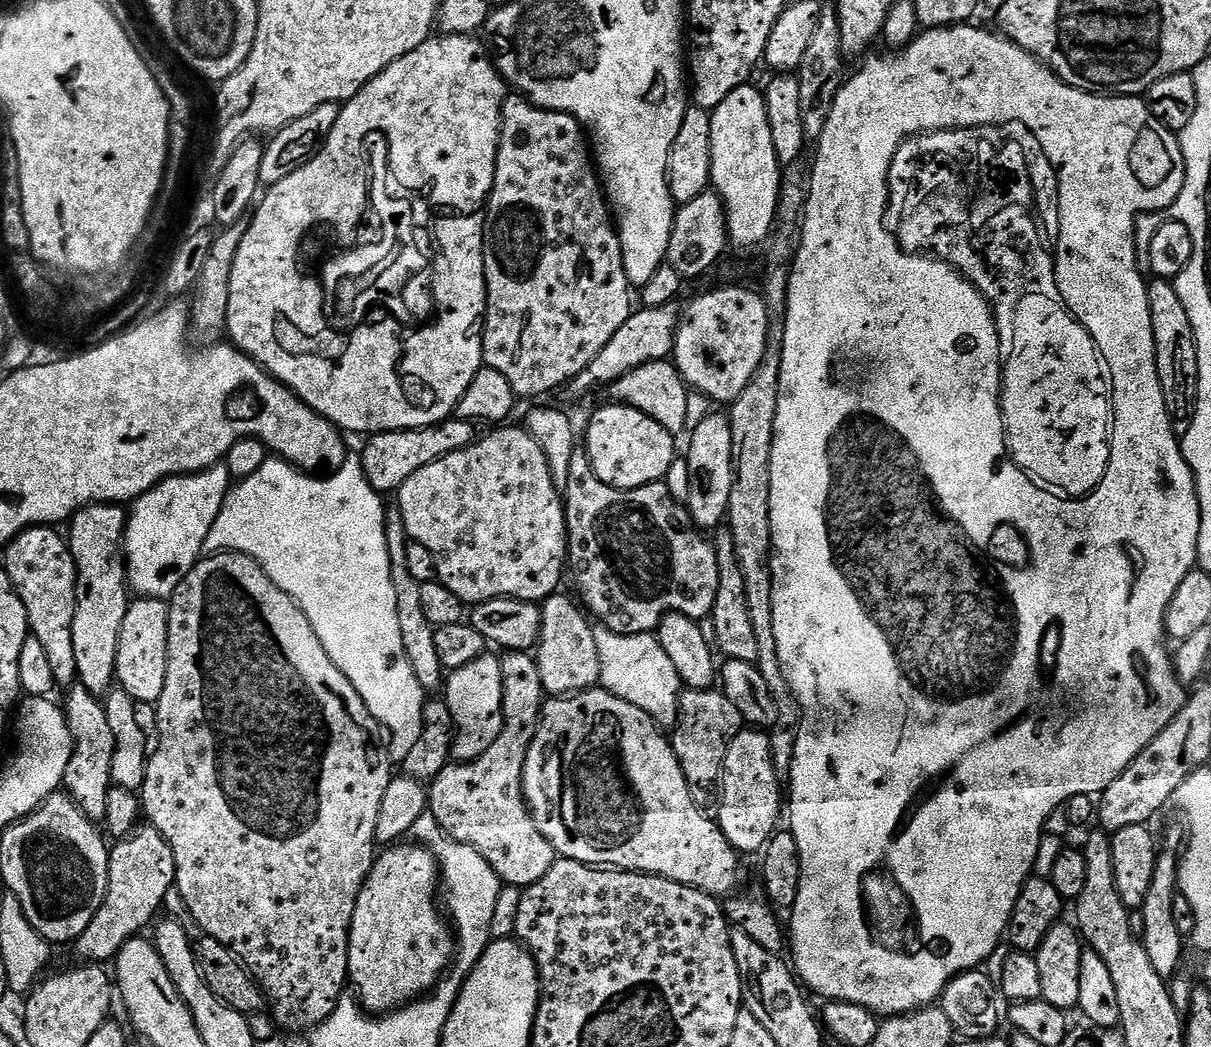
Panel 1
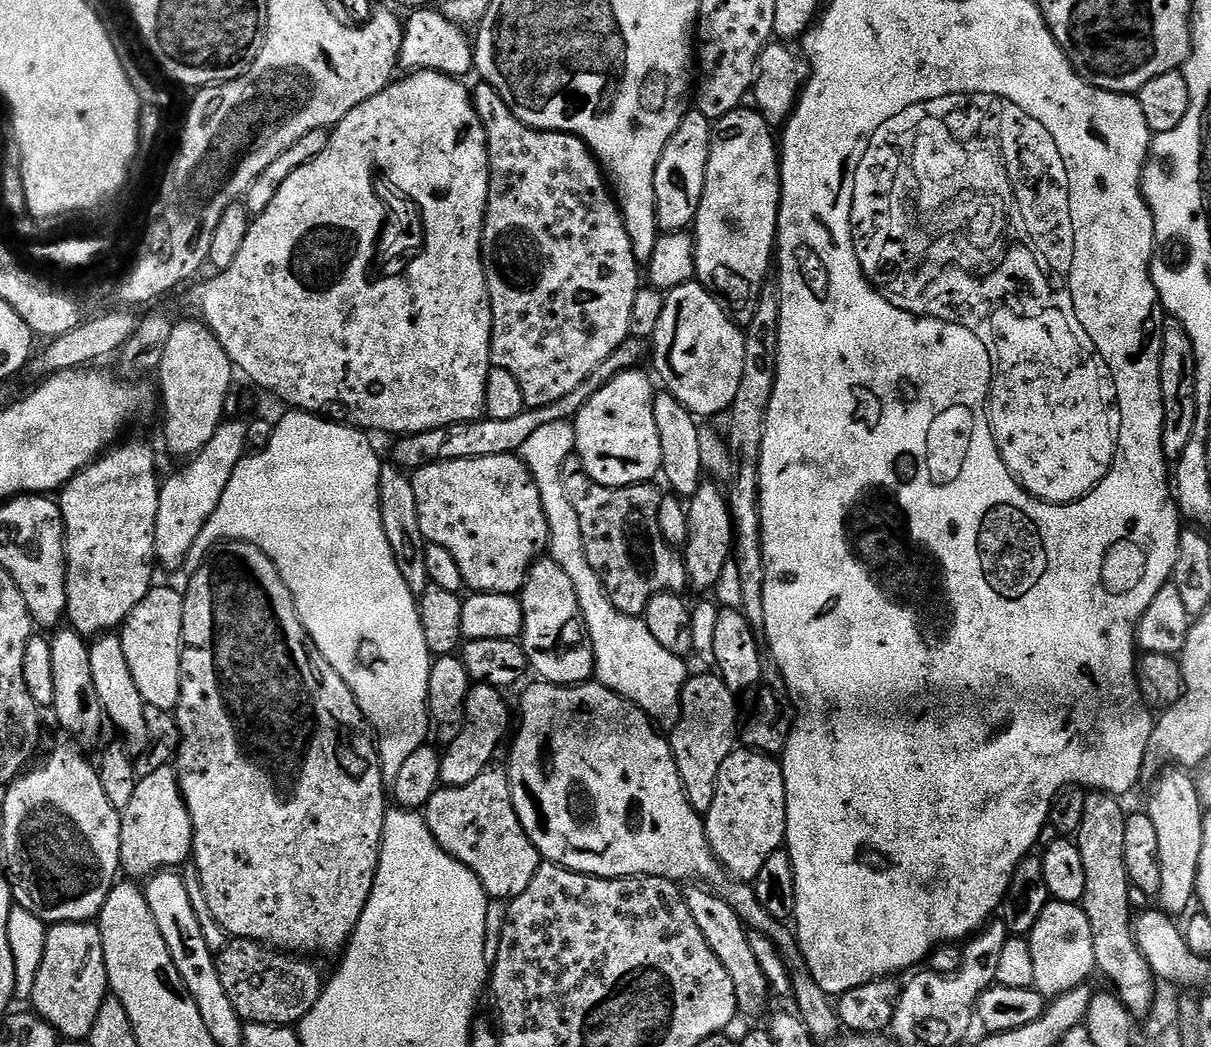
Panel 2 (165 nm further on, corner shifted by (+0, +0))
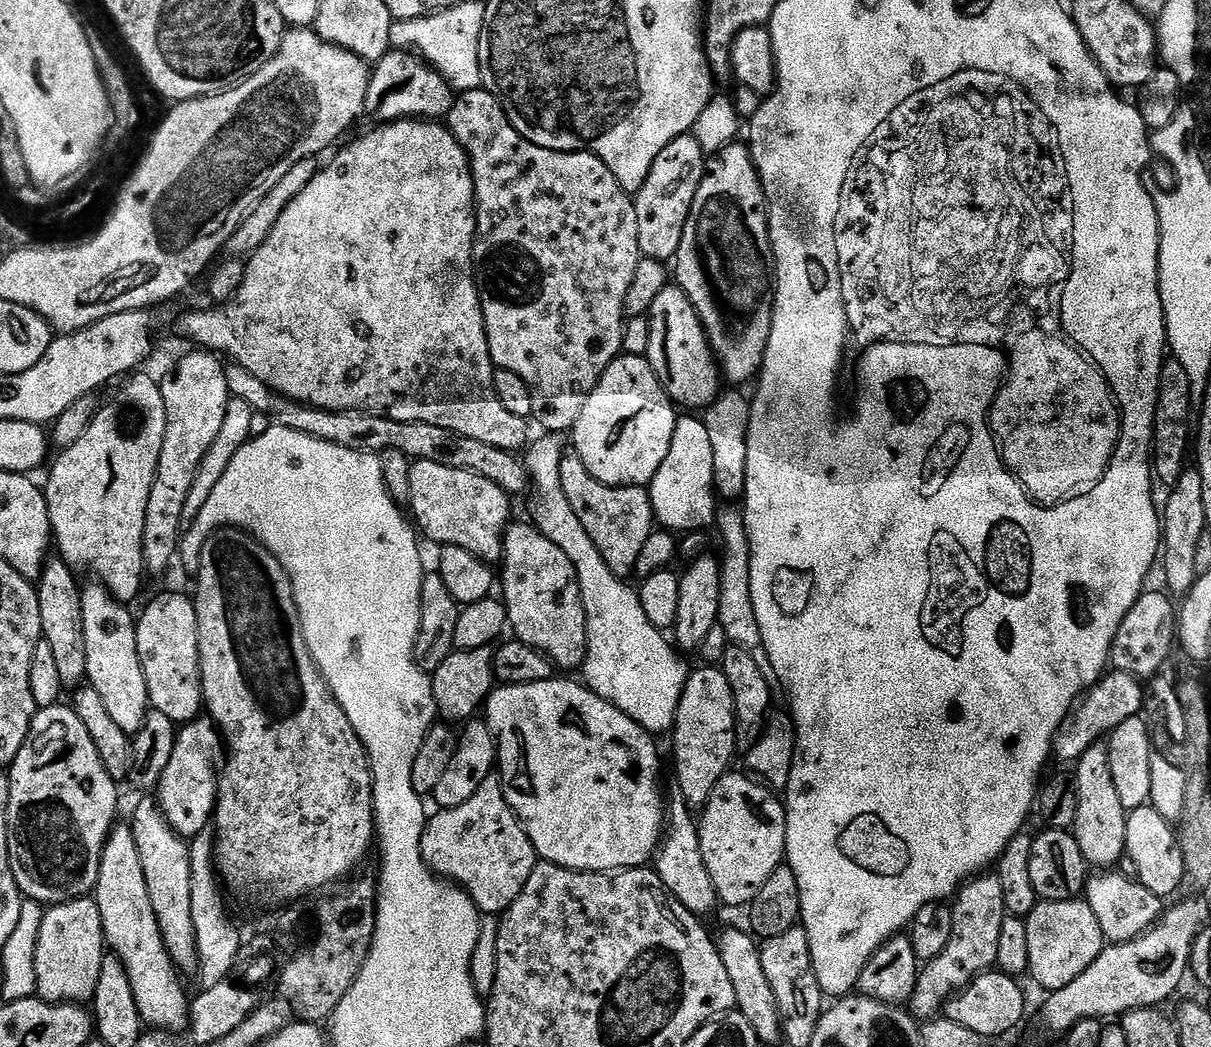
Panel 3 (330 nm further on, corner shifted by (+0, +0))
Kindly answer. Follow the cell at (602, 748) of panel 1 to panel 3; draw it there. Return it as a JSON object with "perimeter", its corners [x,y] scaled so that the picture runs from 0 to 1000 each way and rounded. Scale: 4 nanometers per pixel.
{"perimeter":[[[457,648],[440,653],[413,655],[403,666],[401,691],[408,700],[411,740],[416,752],[418,766],[425,774],[426,780],[432,787],[447,822],[472,829],[475,833],[506,834],[514,833],[516,829],[531,829],[541,819],[550,791],[550,764],[549,761],[545,761],[545,726],[542,723],[541,713],[538,712],[539,704],[522,689],[516,680],[494,667],[494,663],[488,661],[478,649],[476,649]]]}

